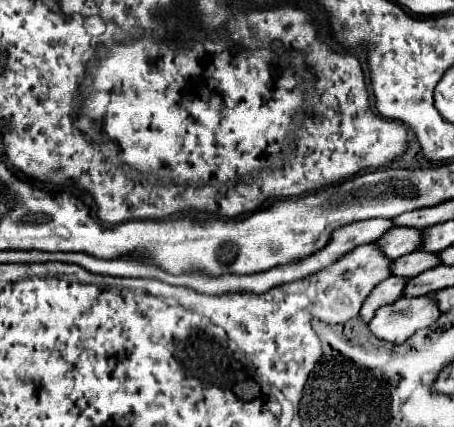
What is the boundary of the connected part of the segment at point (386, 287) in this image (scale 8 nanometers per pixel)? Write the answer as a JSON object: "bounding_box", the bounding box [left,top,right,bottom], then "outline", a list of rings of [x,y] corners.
{"bounding_box":[360,276,406,322],"outline":[[[390,276],[386,278],[384,282],[380,282],[372,292],[370,292],[370,298],[366,298],[366,302],[362,304],[362,310],[360,310],[360,318],[364,322],[370,322],[374,318],[374,312],[380,308],[380,306],[386,306],[390,302],[396,302],[400,296],[402,296],[402,290],[406,286],[406,278],[398,278],[398,276]]]}

